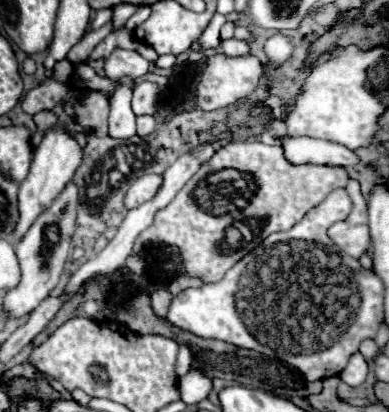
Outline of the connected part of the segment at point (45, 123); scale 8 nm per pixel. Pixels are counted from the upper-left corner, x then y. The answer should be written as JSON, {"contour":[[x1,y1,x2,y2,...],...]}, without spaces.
{"contour":[[39,112,39,114,35,114,35,122,37,122,37,130,35,130,35,134,33,134,33,144,37,146,37,142,41,140,41,136,55,124,55,116,51,114,51,112]]}

